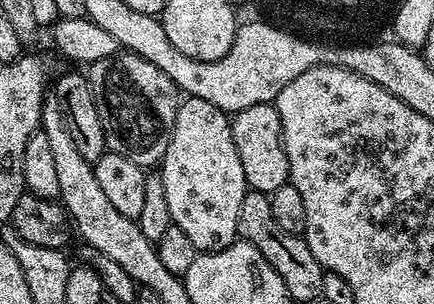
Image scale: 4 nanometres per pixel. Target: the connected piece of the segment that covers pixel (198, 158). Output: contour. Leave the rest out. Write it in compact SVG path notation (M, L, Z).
M196 98L180 101L161 173L172 223L193 240L196 251L220 250L237 241L237 215L249 187L233 144L231 118L221 108Z

